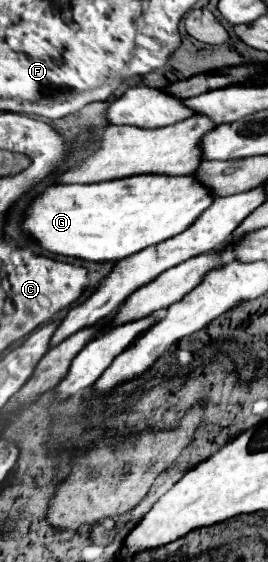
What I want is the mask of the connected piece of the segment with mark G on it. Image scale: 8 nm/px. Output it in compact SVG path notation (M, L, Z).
M130 176L94 184L56 184L46 186L28 202L22 232L36 240L42 250L58 256L80 258L86 262L116 262L184 232L212 200L210 190L194 180L194 176Z

